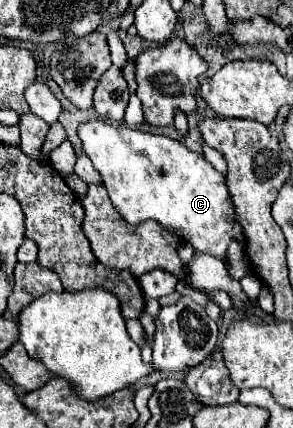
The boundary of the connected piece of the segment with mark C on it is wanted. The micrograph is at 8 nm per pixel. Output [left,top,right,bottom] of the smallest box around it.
[78,119,244,255]

